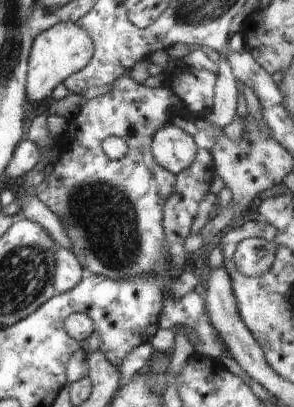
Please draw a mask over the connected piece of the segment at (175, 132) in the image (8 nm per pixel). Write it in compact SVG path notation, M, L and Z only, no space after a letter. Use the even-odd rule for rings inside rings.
M170 122L154 134L151 152L154 162L175 176L194 163L198 149L192 137Z

